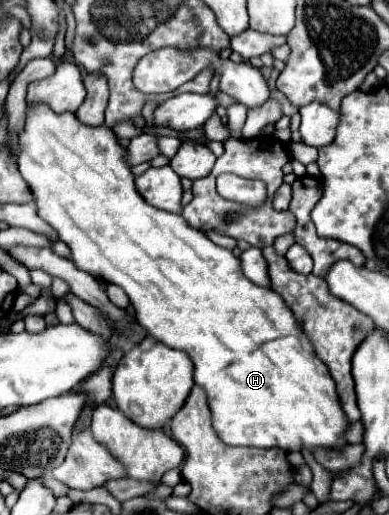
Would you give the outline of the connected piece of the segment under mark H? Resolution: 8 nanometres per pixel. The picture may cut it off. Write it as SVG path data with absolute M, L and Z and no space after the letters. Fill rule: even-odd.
M46 105L36 107L34 111L26 113L26 125L24 131L20 133L20 147L22 153L18 157L18 167L22 177L26 179L26 183L30 185L34 197L36 197L36 205L38 205L38 215L58 233L58 239L62 239L72 255L70 259L76 263L78 269L88 271L94 277L104 279L106 283L114 283L118 287L122 287L126 291L126 295L130 297L134 311L136 311L136 319L138 323L142 323L142 327L156 337L158 341L162 341L164 345L184 351L190 355L192 363L194 363L194 383L200 385L206 395L208 395L208 407L212 413L212 425L218 433L218 437L228 443L228 445L248 445L248 447L278 447L284 449L286 453L292 451L310 451L314 453L316 449L332 449L332 451L340 451L344 449L346 443L346 431L350 427L350 421L346 421L346 415L342 411L340 405L340 397L336 393L336 385L328 373L328 367L318 359L308 335L302 331L302 325L296 323L292 311L286 307L284 299L270 287L260 287L254 285L244 273L242 273L242 263L238 257L232 255L230 249L224 249L216 243L212 243L202 231L190 227L182 215L172 215L168 211L150 207L136 191L134 187L134 175L130 173L130 167L124 159L124 147L120 147L116 135L112 129L98 125L98 127L90 127L84 125L76 119L76 115L72 113L62 113L56 115L54 111L50 111Z

